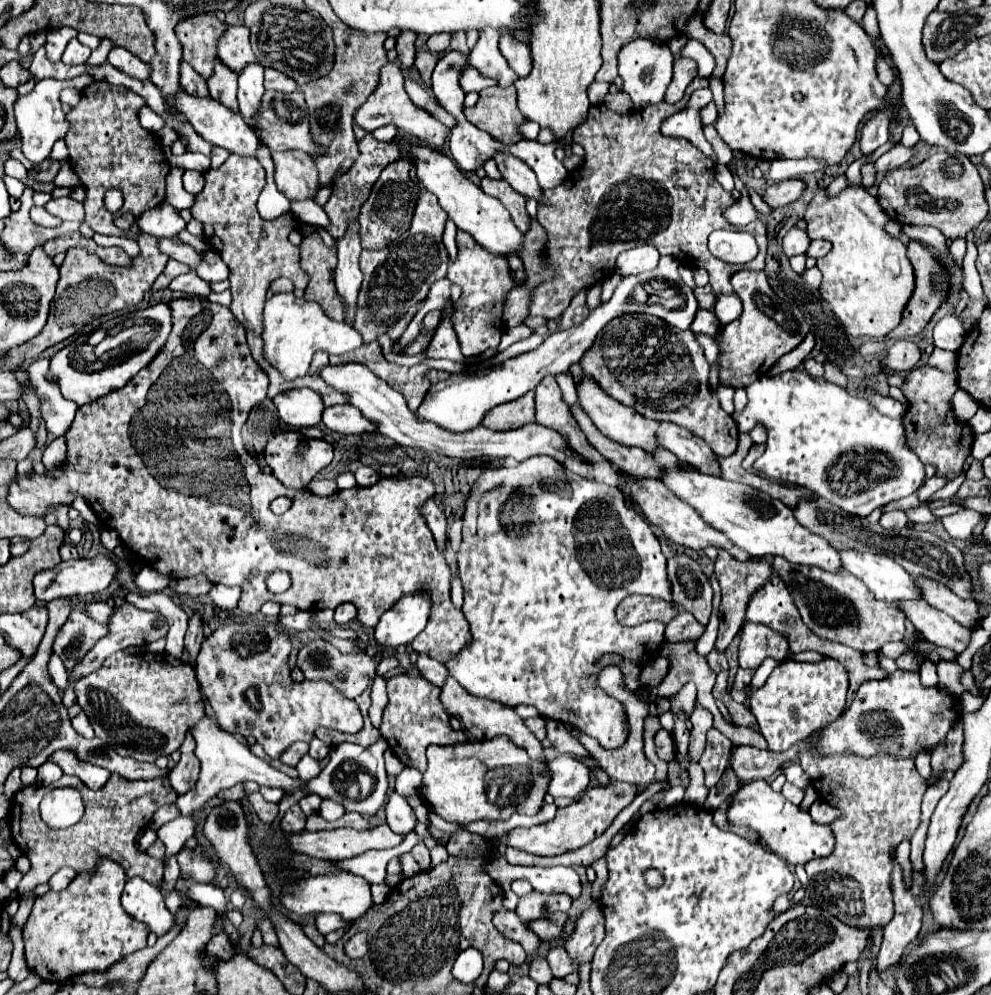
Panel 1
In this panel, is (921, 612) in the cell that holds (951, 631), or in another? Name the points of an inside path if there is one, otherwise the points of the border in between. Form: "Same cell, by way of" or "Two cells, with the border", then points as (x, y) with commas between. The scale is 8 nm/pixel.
Same cell, by way of (937, 623)

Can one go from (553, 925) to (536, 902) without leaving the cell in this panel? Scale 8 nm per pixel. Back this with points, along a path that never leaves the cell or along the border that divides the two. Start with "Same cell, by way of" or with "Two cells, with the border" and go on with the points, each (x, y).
Two cells, with the border (530, 930), (530, 924), (532, 922), (535, 922), (536, 920), (547, 918), (549, 915), (555, 913), (567, 912)

